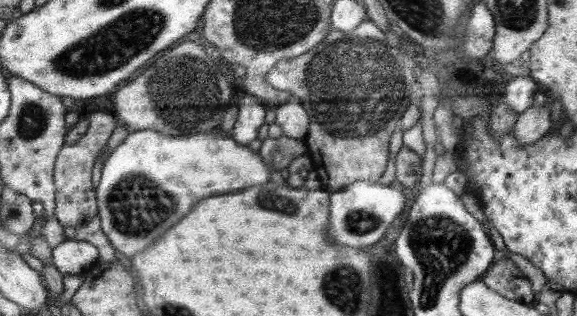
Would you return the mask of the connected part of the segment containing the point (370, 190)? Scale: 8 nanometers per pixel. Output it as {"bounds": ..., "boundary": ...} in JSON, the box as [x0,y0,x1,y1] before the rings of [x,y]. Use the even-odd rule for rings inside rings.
{"bounds":[330,180,406,248],"boundary":[[[358,180],[330,193],[330,236],[338,240],[338,244],[348,248],[362,248],[376,244],[390,224],[405,206],[406,198],[403,190],[396,185],[384,186],[368,180]]]}

